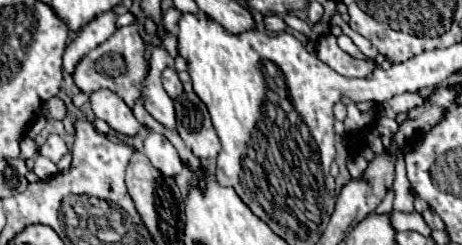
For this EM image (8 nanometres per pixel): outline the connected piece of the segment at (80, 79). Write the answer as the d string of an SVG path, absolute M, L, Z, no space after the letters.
M130 24L130 26L118 28L106 42L102 42L94 50L90 50L88 56L84 56L78 62L72 78L74 78L74 84L84 94L92 94L94 90L108 88L108 90L116 92L128 106L132 106L138 100L138 82L142 78L142 72L144 72L142 34L136 24Z

